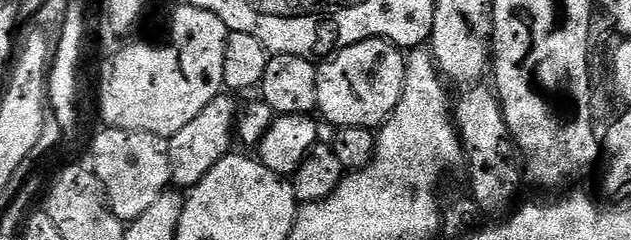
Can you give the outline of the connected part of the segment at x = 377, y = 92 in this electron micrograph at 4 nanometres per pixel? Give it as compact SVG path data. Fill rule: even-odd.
M381 37L354 43L345 49L337 49L331 57L320 61L316 70L316 109L319 116L324 116L336 129L362 127L379 130L394 111L394 107L398 107L398 99L402 99L407 66L405 54L400 46L391 45Z

